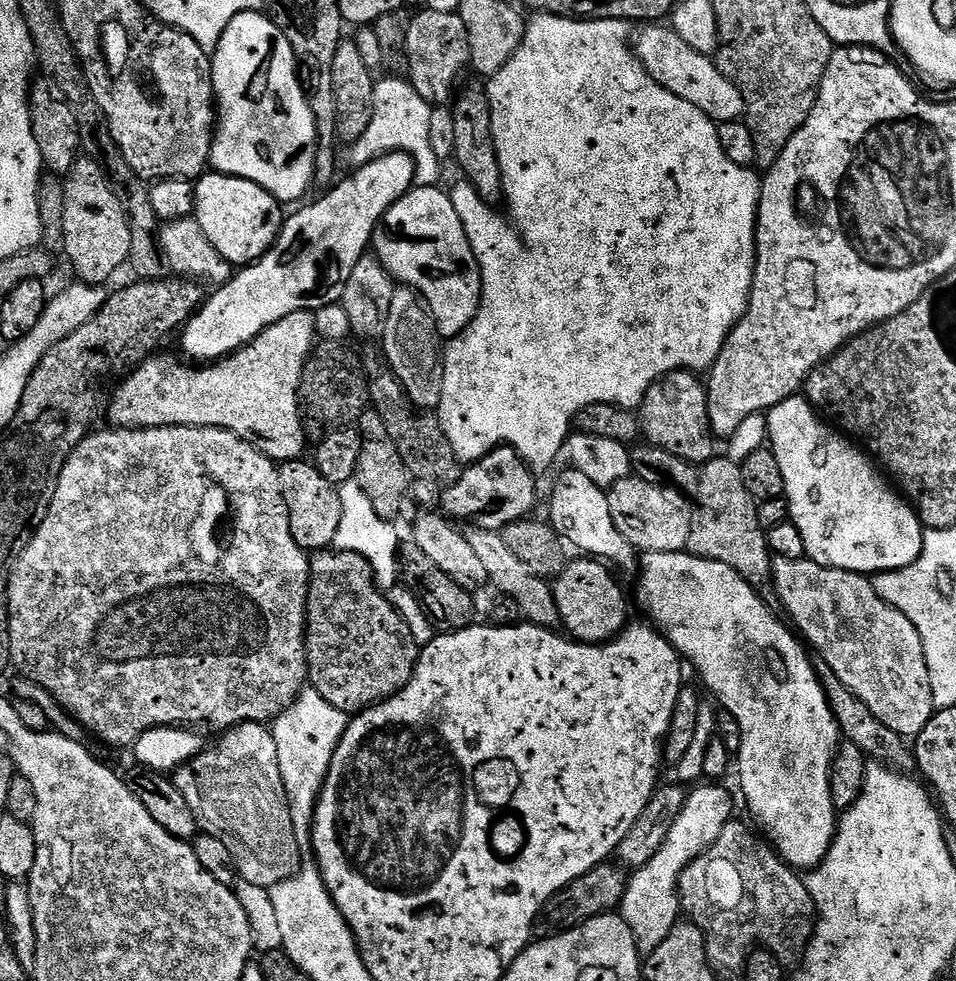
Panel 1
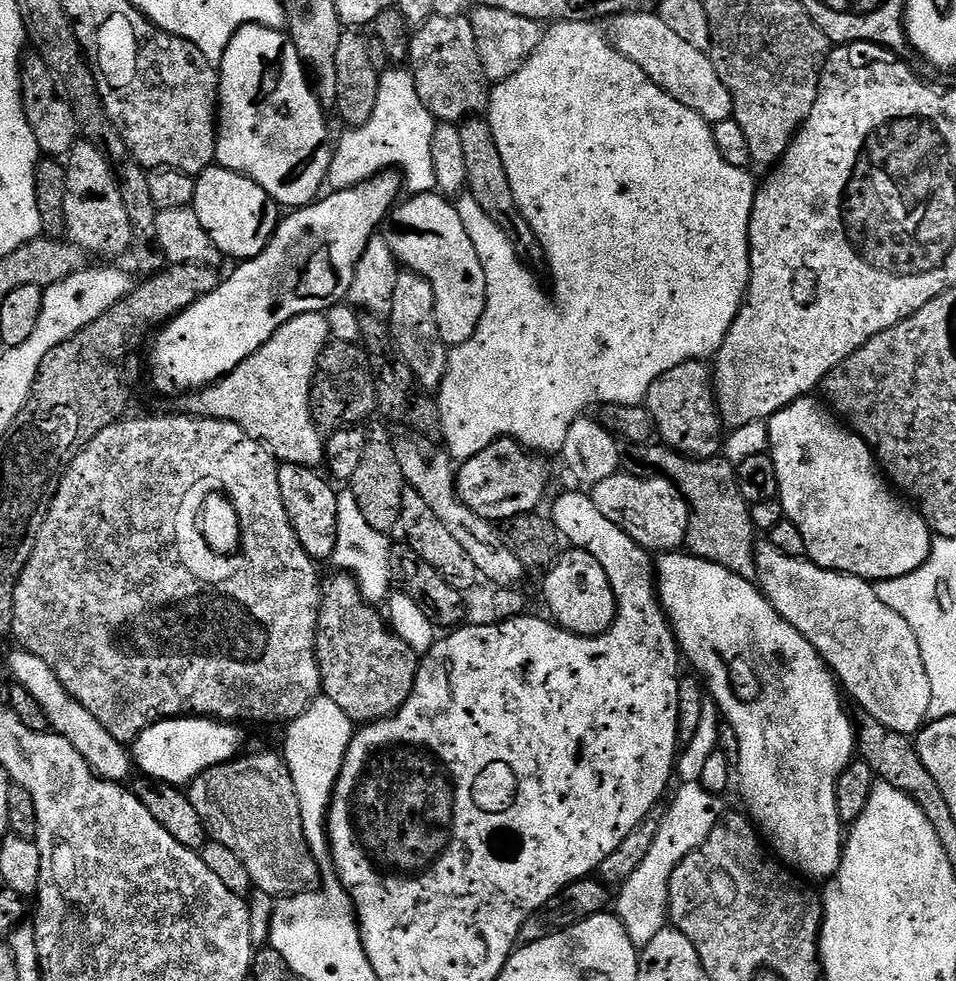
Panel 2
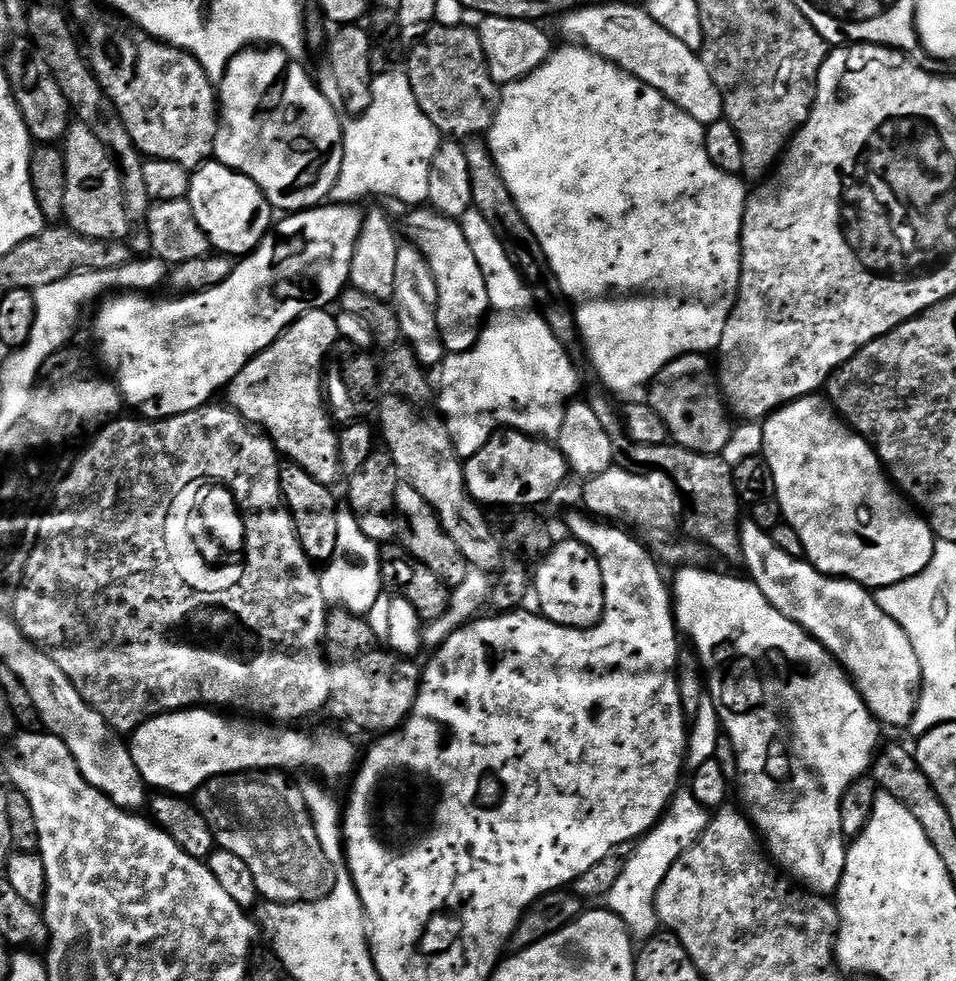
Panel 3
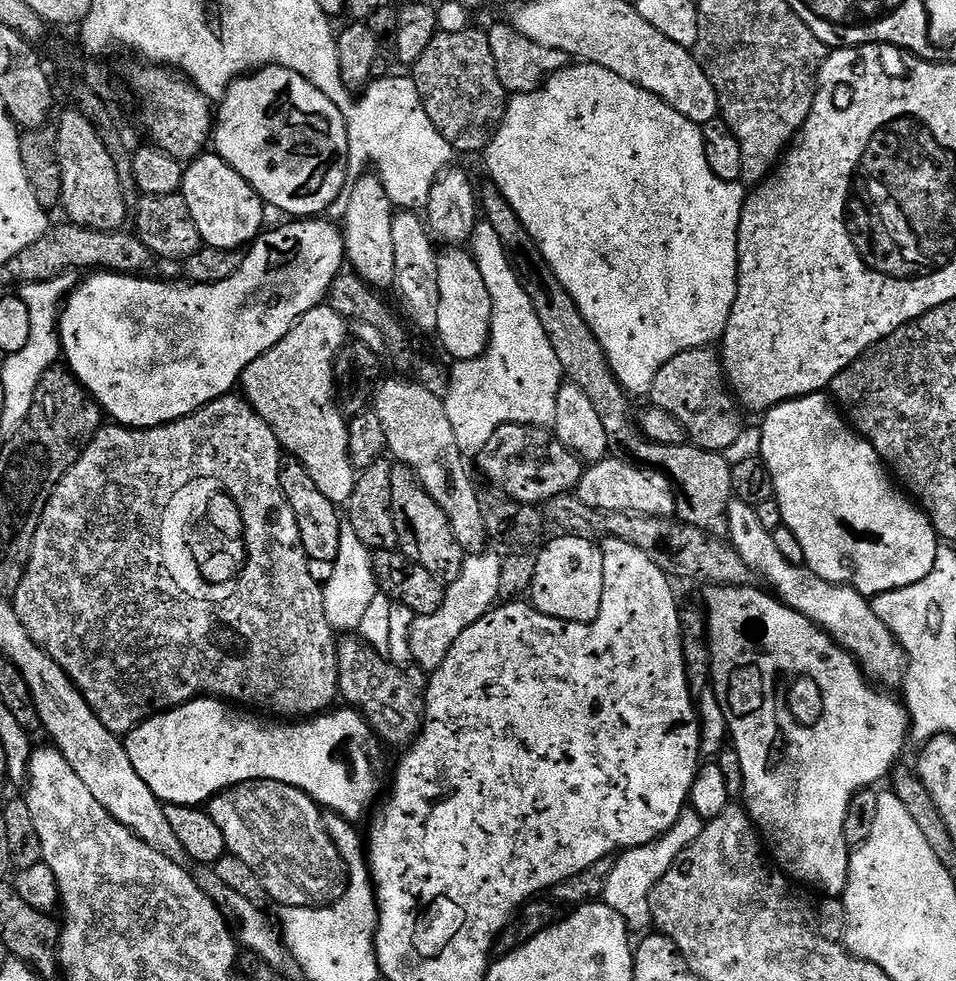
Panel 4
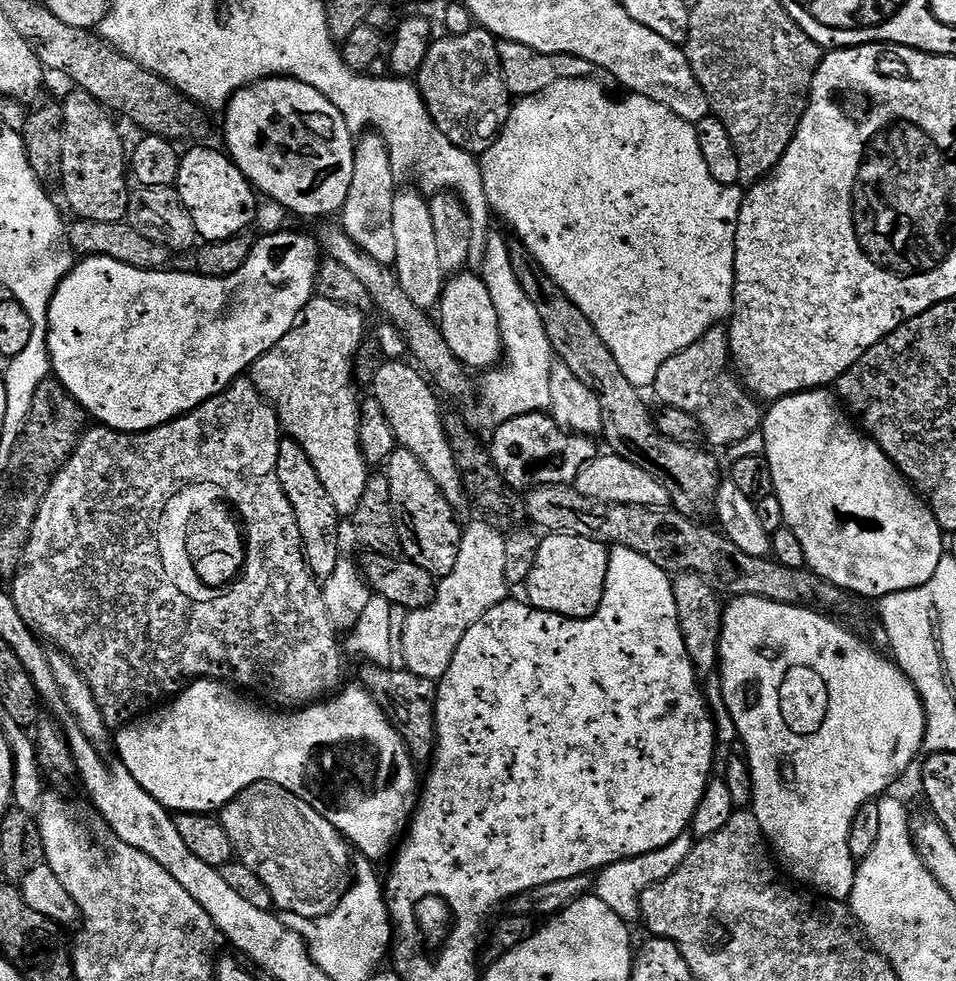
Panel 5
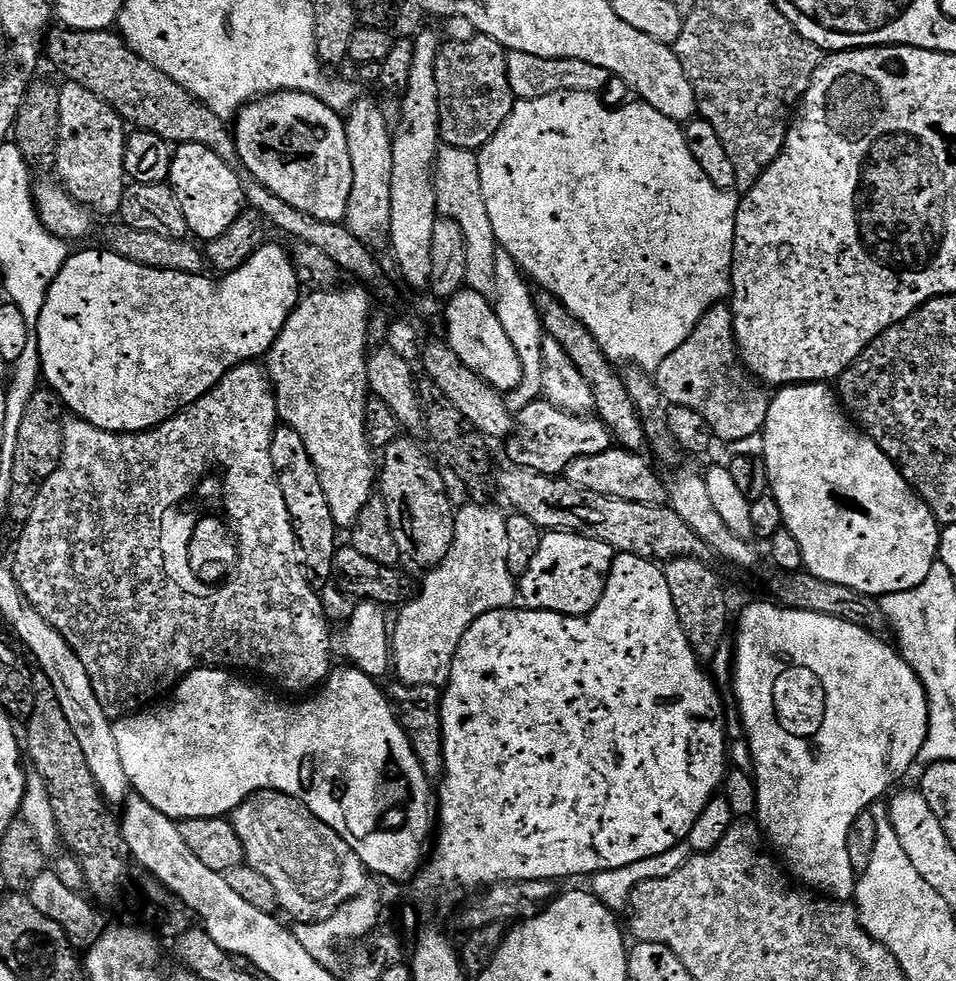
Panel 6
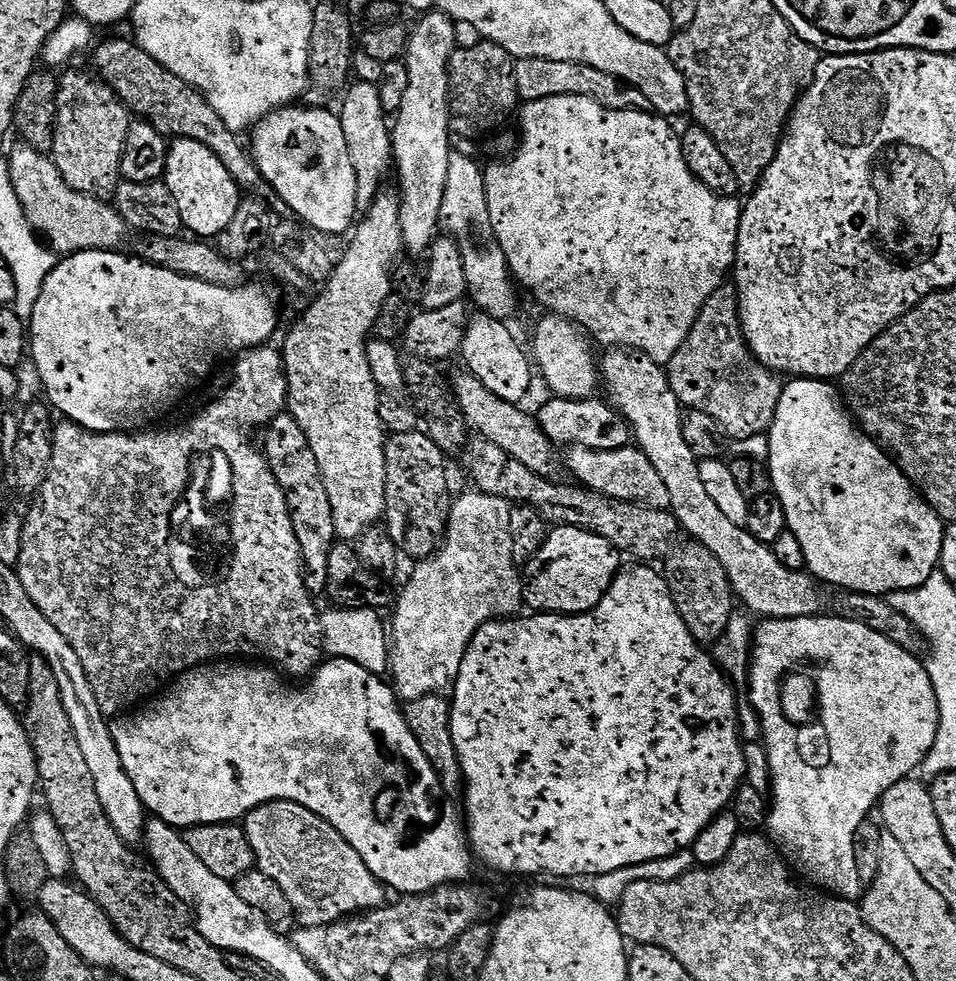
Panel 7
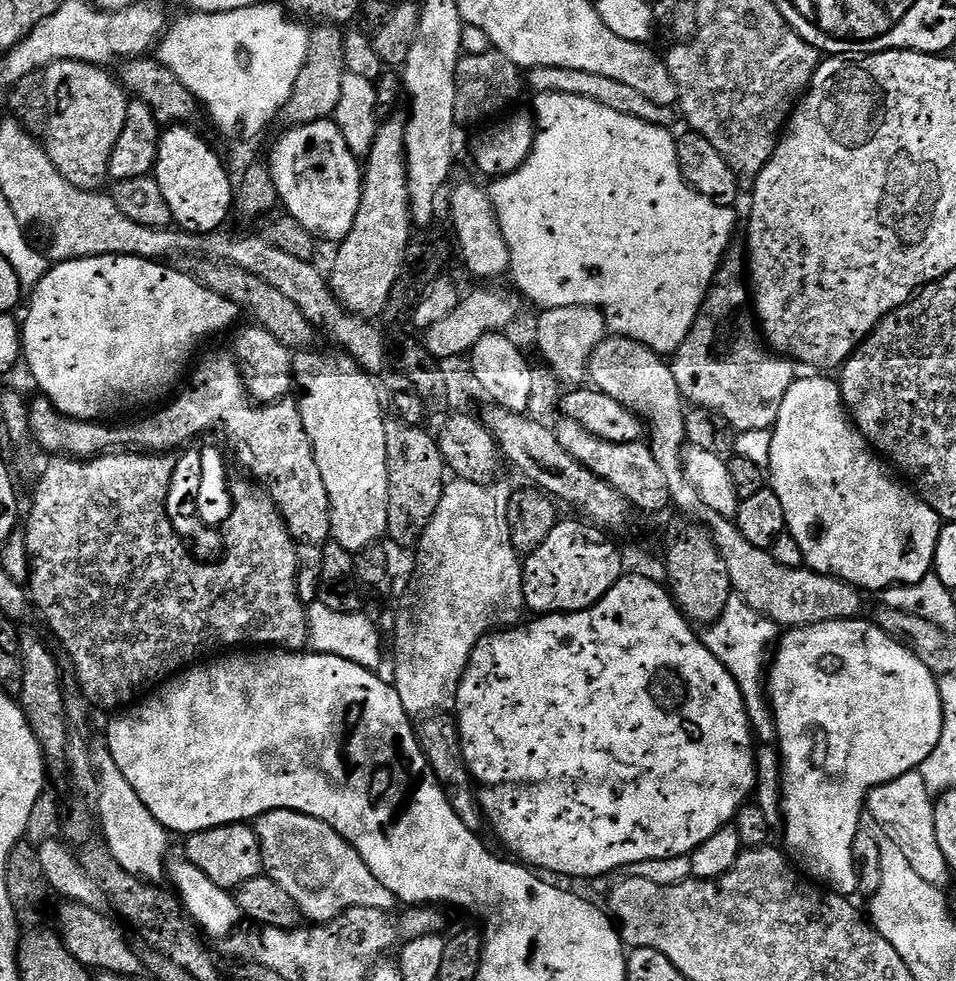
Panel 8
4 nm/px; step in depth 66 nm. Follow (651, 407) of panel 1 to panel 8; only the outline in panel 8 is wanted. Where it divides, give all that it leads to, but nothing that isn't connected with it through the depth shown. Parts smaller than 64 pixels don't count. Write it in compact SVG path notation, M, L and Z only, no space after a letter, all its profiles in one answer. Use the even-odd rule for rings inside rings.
M736 242L729 247L728 255L718 266L710 290L698 310L694 326L690 334L686 334L686 342L682 342L670 360L674 382L678 382L678 390L684 395L685 401L697 408L714 410L714 414L726 418L726 422L730 422L737 433L771 429L778 418L778 410L782 410L782 398L786 398L786 390L790 390L792 383L798 379L797 365L787 356L773 354L762 343L762 333L750 307L745 252L743 243Z

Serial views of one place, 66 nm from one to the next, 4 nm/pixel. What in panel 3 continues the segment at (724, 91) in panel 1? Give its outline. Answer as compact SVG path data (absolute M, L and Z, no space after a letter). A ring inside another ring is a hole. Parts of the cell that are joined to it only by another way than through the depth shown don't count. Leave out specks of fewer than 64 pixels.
M632 4L588 6L578 7L559 17L560 32L565 41L598 53L634 78L646 82L646 86L658 90L667 100L674 102L674 106L690 114L694 122L707 126L724 119L724 93L714 86L714 78L710 78L710 70L706 70L700 61L699 52L678 42L674 34L666 34L666 30L662 30L643 7L635 8Z

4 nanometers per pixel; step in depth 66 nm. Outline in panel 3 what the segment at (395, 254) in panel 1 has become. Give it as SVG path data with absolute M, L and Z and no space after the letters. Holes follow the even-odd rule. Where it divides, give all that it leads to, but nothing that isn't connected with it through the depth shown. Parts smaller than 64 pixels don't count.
M424 210L409 211L412 213L408 216L407 243L424 255L438 286L436 313L445 353L465 352L478 342L480 329L490 312L486 278L482 278L482 270L459 223L435 210L420 211Z

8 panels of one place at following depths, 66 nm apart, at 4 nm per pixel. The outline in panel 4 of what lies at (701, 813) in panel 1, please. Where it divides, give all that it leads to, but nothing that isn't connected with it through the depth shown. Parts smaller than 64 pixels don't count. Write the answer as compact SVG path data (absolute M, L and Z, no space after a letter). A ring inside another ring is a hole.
M689 806L684 809L678 822L674 822L674 826L670 826L670 830L666 830L666 834L657 836L654 842L644 844L640 848L621 851L615 857L614 870L610 870L610 874L606 878L606 890L602 900L603 903L610 906L610 910L622 914L622 918L633 933L644 934L653 927L652 911L648 899L654 886L658 886L658 882L664 877L666 870L670 870L670 866L674 866L678 854L682 854L682 850L686 850L694 842L694 838L698 838L698 834L702 834L705 823L705 820Z

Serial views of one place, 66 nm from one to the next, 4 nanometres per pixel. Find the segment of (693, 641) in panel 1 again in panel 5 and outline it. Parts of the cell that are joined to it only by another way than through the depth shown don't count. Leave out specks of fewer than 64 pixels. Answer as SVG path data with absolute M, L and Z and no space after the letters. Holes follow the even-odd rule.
M738 596L729 599L724 609L724 621L720 630L718 671L726 710L734 720L736 735L743 744L742 752L746 757L749 774L752 776L750 811L758 818L758 826L765 841L770 845L771 851L778 857L779 863L783 865L786 872L786 867L788 867L789 874L787 872L787 875L797 885L807 886L809 889L817 888L817 890L812 890L823 894L829 901L848 902L851 901L854 890L857 865L857 861L850 854L850 847L847 846L847 834L850 832L851 822L864 803L883 797L891 789L888 787L911 766L916 751L919 753L923 749L924 704L921 703L915 686L909 682L904 671L895 662L888 658L883 660L862 637L855 636L850 629L843 628L838 621L831 620L822 613L823 611L820 610L779 604L770 602L766 598L753 596Z

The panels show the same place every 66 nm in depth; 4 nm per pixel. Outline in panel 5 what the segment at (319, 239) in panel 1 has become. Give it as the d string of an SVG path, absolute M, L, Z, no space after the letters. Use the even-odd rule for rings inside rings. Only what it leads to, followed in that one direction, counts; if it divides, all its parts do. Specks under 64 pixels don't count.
M276 232L273 236L257 239L252 246L250 258L246 258L246 266L229 276L202 276L195 271L172 272L173 270L138 270L134 266L126 266L126 262L114 262L109 256L90 256L81 259L66 274L66 278L58 286L48 311L48 356L52 359L51 375L69 394L84 407L85 413L92 416L97 425L113 428L115 432L149 432L152 428L162 426L171 420L185 416L202 402L222 394L236 380L241 379L251 369L262 354L269 352L288 331L296 324L302 310L314 298L316 290L316 271L320 268L322 249L315 237L304 232Z

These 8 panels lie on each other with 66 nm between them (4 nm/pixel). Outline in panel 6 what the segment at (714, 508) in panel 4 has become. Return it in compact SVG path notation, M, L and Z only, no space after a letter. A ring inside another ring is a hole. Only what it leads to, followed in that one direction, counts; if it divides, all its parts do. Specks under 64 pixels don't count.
M540 290L535 293L534 299L545 333L558 341L566 354L570 354L570 362L578 366L578 372L592 387L595 415L612 431L613 441L626 452L643 453L643 448L649 447L648 435L644 432L644 423L641 422L638 410L630 398L625 379L616 373L617 365L609 360L607 354L598 346L588 327L578 318L574 318L574 314L570 314L570 310L566 310L566 306L562 306L562 302L554 294Z

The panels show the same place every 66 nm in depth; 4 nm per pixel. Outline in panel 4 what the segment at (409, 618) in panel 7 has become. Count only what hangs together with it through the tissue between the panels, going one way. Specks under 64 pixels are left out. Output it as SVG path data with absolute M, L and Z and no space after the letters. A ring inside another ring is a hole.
M491 550L467 557L457 580L451 581L444 589L444 601L434 614L417 616L412 620L412 629L408 632L408 652L412 655L411 663L424 669L425 673L435 672L442 662L446 662L446 654L450 654L450 646L458 642L462 630L469 628L492 611L501 599L500 595L500 561Z

